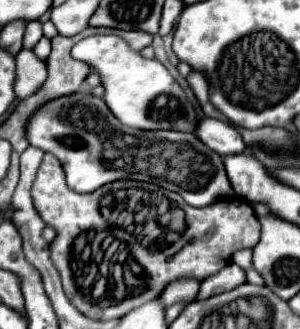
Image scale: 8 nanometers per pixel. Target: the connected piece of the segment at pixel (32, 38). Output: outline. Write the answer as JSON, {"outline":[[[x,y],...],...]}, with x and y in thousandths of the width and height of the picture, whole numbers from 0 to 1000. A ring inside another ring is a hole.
{"outline":[[[133,61],[93,67],[80,97],[80,146],[113,146],[133,116],[140,116],[140,67]]]}

